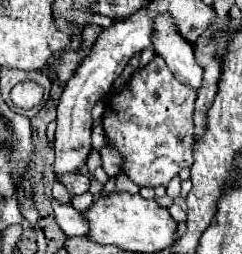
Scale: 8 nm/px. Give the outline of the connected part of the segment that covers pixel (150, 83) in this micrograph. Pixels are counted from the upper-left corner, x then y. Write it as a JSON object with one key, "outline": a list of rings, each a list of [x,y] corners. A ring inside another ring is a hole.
{"outline":[[[154,57],[146,67],[108,97],[102,115],[108,145],[122,155],[122,171],[140,187],[168,185],[180,169],[194,161],[194,101],[196,91],[174,79],[162,57]]]}

